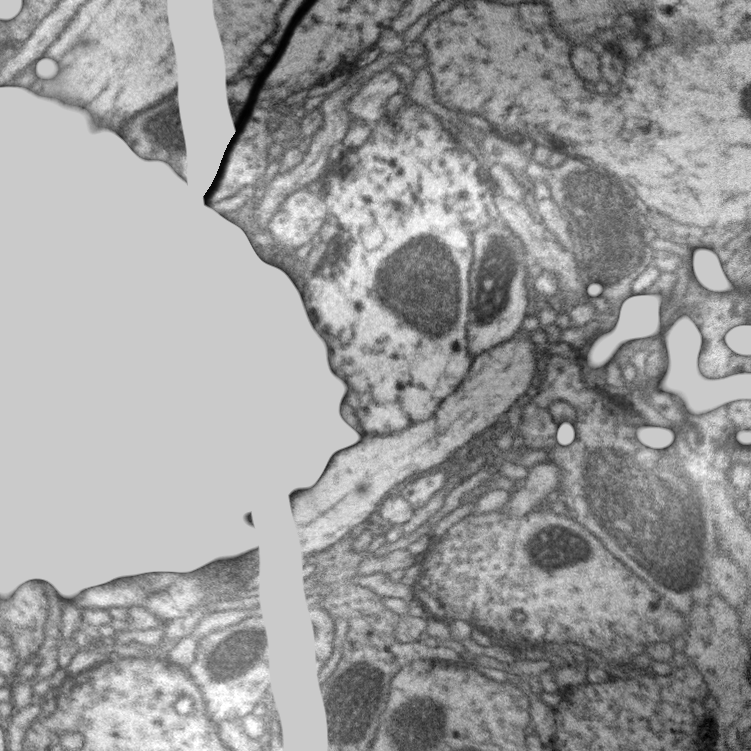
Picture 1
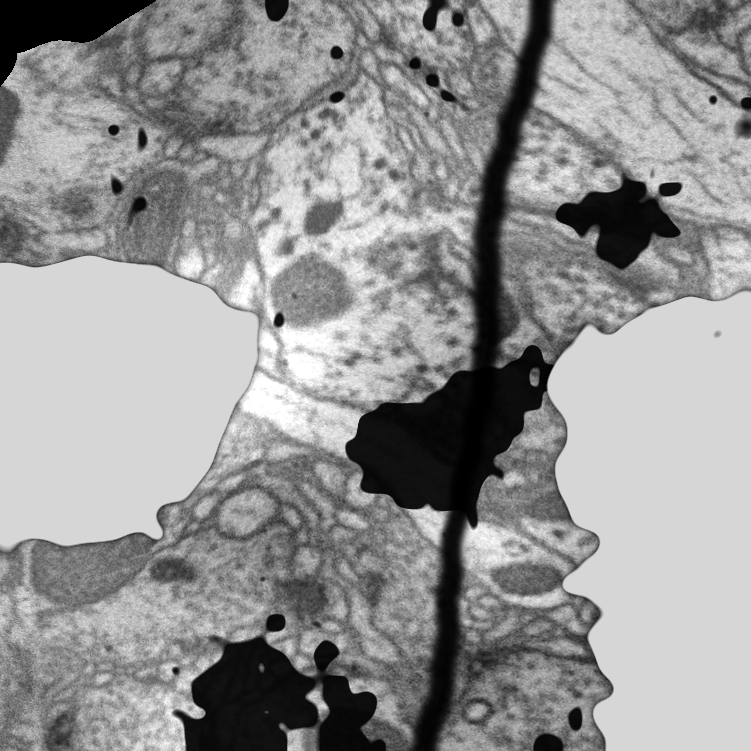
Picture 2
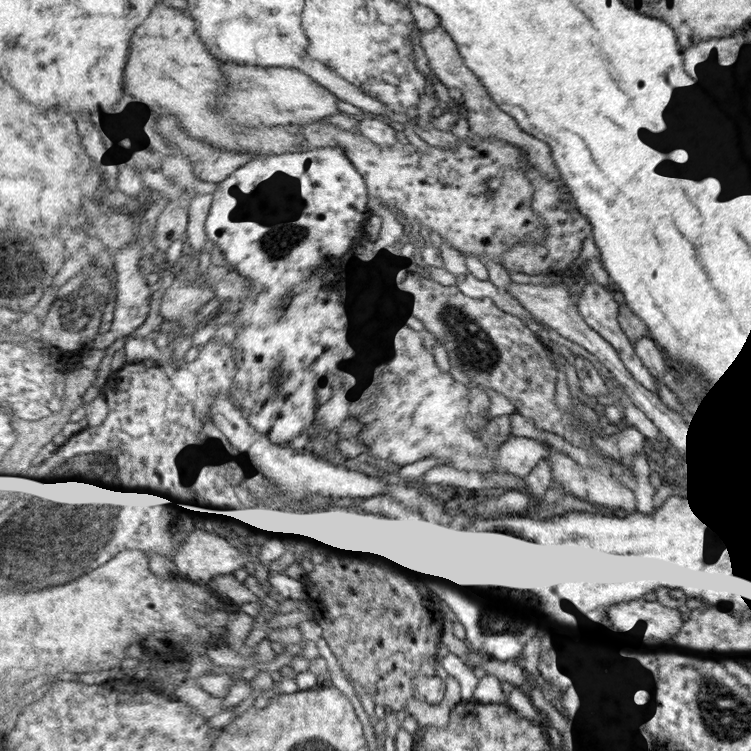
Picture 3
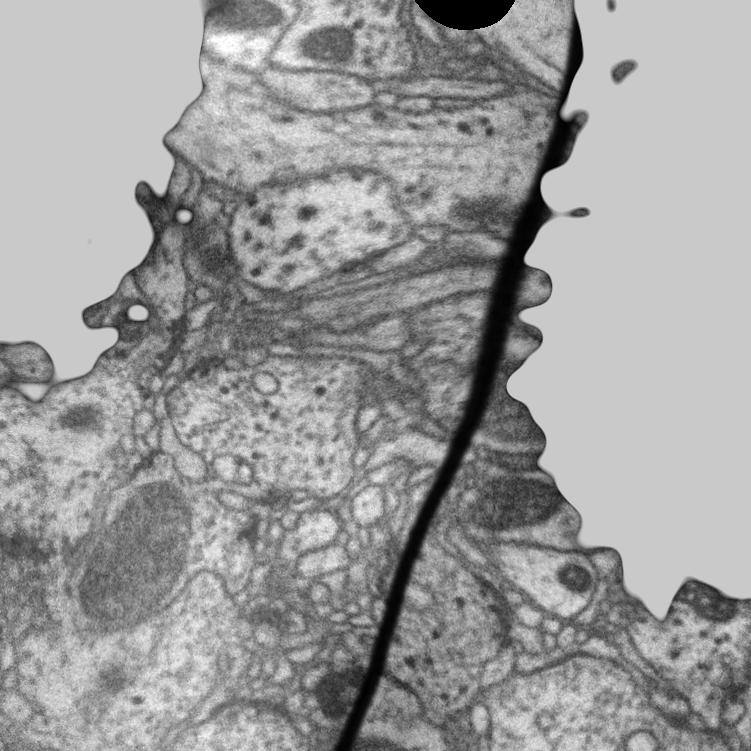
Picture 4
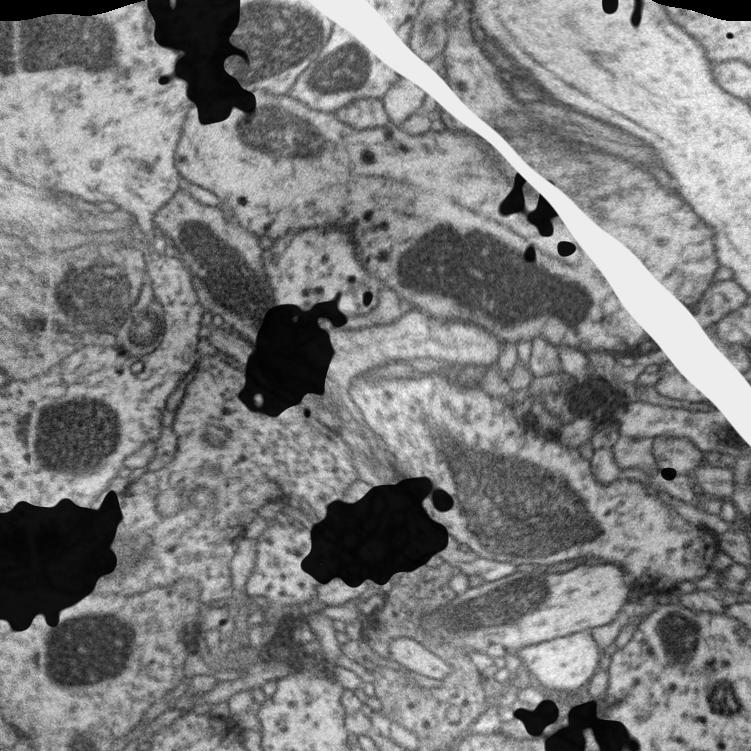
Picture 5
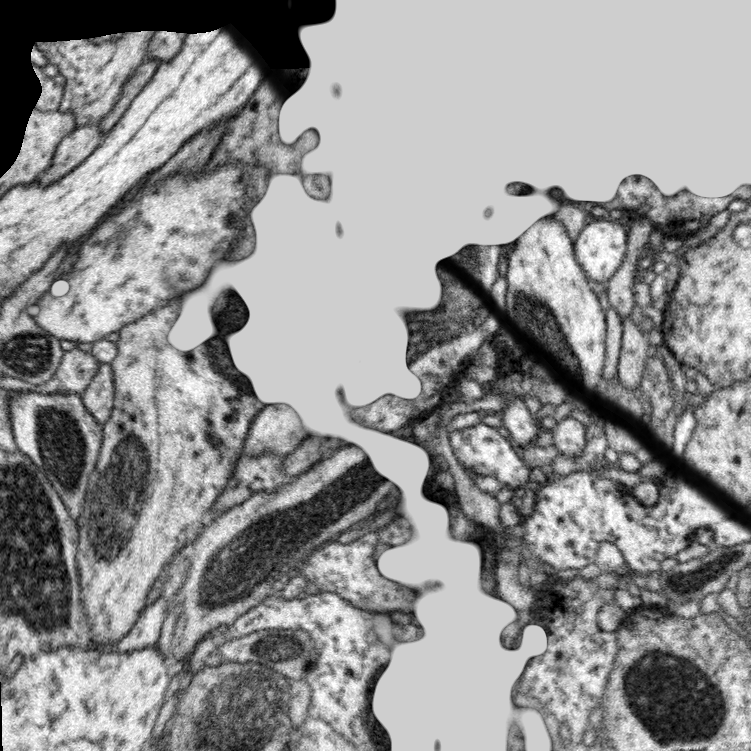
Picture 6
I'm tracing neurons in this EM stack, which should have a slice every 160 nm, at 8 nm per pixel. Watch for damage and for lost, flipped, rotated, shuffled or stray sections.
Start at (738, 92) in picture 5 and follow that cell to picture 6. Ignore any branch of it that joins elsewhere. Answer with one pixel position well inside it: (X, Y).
(78, 144)

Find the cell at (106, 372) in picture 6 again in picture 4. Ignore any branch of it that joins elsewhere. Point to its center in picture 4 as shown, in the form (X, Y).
(316, 90)

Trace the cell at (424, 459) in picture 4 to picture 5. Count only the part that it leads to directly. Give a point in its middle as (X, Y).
(491, 571)

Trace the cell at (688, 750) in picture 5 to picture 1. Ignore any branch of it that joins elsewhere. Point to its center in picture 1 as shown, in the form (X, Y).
(20, 604)

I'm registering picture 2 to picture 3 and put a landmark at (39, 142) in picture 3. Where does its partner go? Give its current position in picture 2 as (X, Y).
(83, 127)

